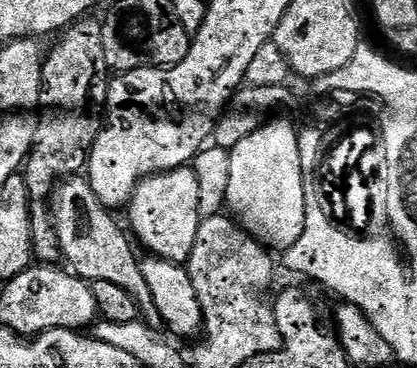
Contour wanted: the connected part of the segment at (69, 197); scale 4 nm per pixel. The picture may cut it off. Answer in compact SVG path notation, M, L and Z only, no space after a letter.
M67 178L61 181L54 189L52 215L62 260L68 265L69 271L87 282L116 282L116 286L126 290L138 303L141 319L151 326L157 325L158 311L152 302L152 290L148 290L148 282L144 282L140 256L134 253L135 245L127 229L123 225L122 229L114 221L115 213L96 198L89 179Z

